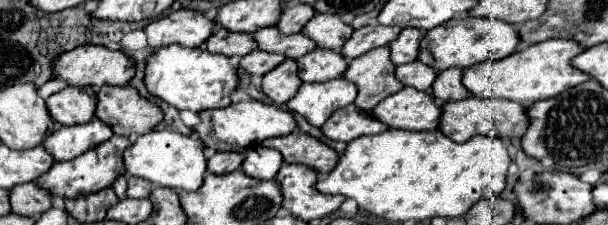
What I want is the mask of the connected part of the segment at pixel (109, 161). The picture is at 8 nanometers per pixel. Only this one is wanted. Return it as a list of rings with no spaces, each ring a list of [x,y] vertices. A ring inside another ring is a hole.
[[[112,136],[106,140],[106,144],[100,144],[98,148],[92,148],[90,152],[84,152],[82,156],[68,160],[68,162],[54,162],[46,174],[38,178],[38,186],[44,188],[52,196],[60,198],[78,198],[84,194],[98,192],[106,186],[112,186],[112,182],[124,174],[124,164],[122,164],[122,152],[130,146],[130,138],[126,136]]]

